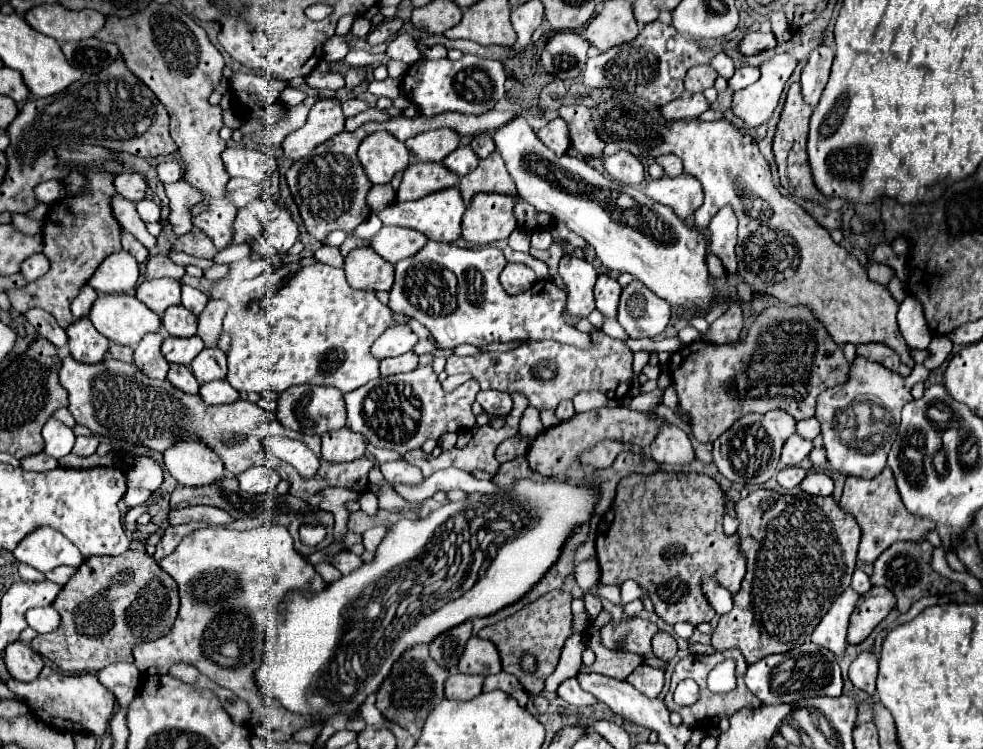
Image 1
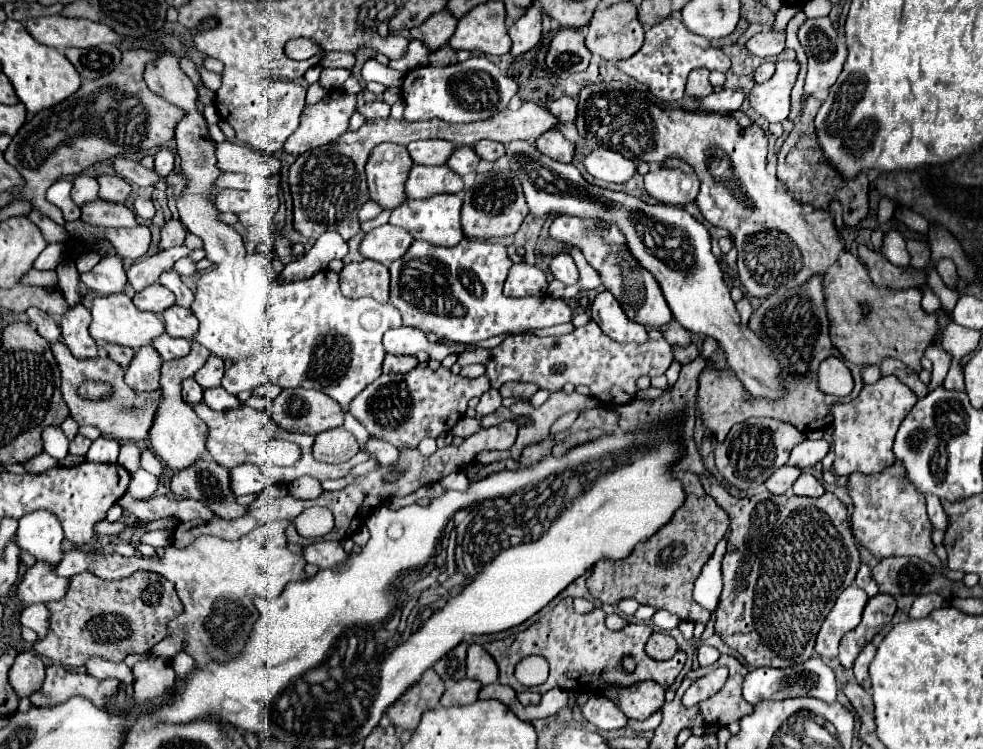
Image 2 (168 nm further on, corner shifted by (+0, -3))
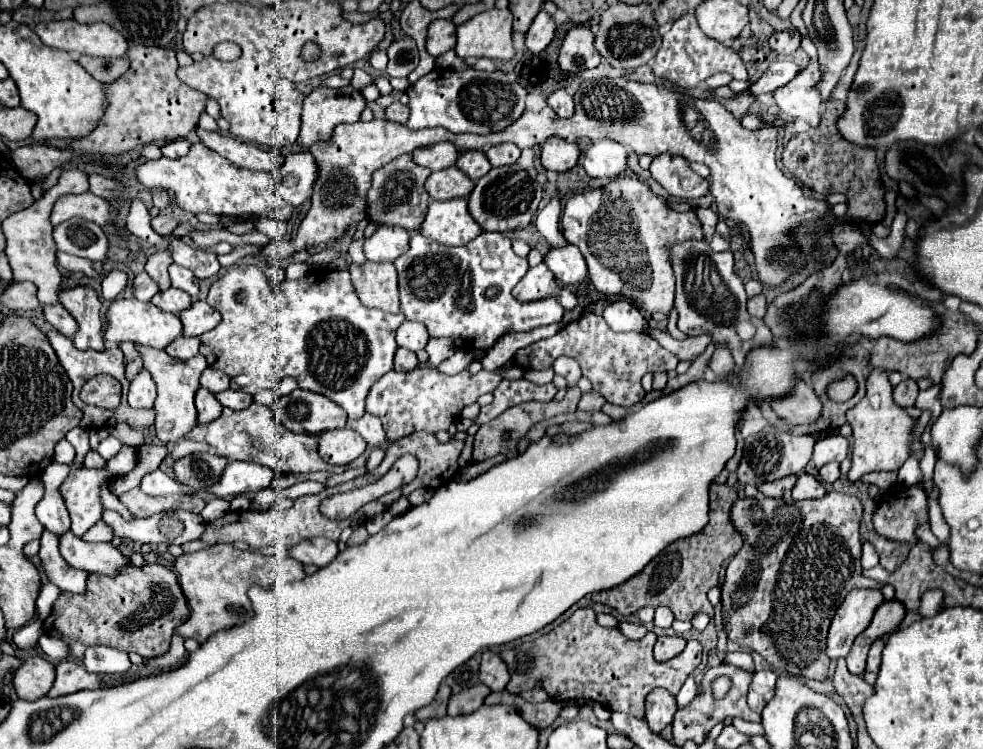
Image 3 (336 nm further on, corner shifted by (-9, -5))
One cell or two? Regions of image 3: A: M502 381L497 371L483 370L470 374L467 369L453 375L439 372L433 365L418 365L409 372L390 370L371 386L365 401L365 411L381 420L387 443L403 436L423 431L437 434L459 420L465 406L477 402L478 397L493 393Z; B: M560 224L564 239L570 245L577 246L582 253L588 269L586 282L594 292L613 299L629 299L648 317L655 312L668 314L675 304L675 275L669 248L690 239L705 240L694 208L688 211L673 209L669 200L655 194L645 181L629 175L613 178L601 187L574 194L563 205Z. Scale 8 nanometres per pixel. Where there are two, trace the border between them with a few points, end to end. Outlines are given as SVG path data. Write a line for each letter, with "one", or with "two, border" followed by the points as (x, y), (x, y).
A: one
B: one

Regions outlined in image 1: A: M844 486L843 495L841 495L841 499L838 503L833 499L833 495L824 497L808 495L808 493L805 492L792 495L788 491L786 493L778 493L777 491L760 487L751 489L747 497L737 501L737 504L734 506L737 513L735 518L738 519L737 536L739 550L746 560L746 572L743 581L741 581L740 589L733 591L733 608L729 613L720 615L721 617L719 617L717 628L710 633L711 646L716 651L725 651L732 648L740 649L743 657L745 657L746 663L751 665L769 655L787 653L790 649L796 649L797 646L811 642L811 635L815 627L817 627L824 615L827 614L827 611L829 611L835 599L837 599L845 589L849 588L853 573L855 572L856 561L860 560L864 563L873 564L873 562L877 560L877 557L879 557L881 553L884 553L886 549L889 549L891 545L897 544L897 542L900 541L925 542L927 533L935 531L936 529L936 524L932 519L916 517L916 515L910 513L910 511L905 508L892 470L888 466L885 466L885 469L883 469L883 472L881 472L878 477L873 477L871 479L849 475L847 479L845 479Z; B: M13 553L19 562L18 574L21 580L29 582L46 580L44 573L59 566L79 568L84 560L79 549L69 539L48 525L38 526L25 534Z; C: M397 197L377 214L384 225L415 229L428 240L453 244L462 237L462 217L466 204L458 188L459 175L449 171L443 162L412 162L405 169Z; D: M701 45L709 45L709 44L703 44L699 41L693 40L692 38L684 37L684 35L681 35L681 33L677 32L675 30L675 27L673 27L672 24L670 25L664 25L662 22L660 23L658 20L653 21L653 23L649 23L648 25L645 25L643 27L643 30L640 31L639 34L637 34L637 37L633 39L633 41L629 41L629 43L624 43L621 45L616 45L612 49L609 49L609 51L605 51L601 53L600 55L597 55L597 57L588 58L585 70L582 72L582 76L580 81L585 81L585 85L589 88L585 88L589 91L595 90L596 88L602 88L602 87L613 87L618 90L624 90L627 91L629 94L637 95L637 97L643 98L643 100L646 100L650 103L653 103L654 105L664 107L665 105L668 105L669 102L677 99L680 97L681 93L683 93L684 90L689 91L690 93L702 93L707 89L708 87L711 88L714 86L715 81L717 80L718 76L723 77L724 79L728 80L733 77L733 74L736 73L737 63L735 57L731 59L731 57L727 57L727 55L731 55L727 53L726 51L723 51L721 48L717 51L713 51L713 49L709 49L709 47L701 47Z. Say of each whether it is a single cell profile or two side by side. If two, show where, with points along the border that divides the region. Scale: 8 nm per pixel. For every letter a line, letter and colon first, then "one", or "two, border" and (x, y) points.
A: two, border (839, 502), (838, 504), (853, 517), (860, 529), (857, 548), (858, 559)
B: two, border (19, 562), (26, 562), (43, 573)
C: two, border (457, 186), (436, 190), (421, 198), (414, 198), (412, 200), (401, 201), (395, 199)
D: two, border (718, 75), (708, 64), (692, 66), (684, 75), (684, 89)

